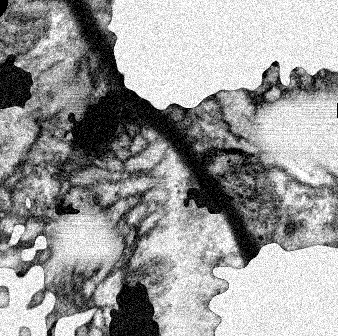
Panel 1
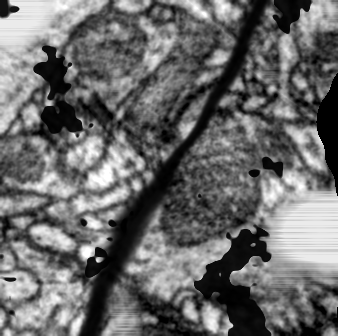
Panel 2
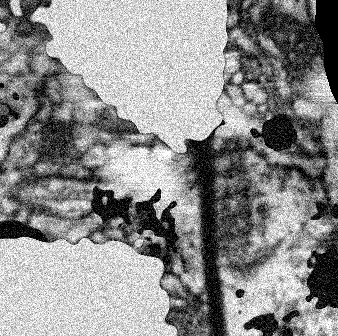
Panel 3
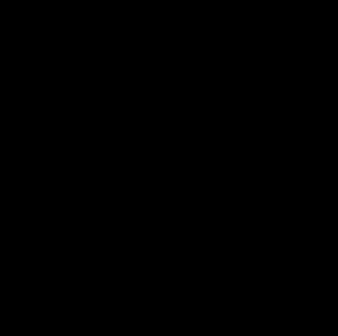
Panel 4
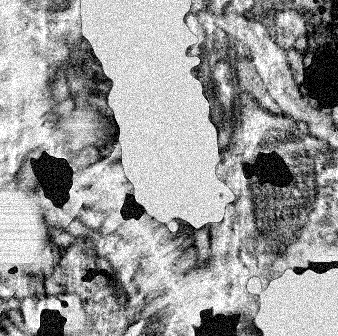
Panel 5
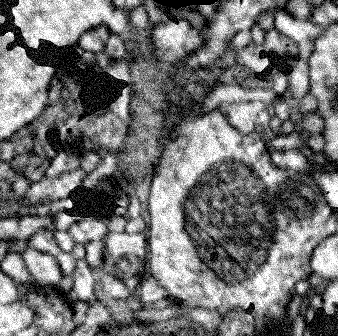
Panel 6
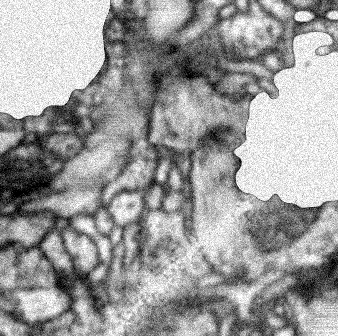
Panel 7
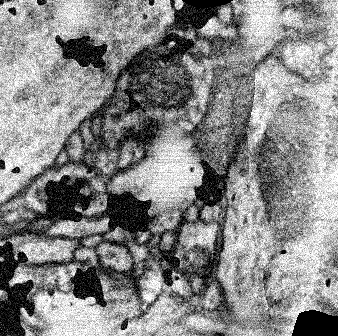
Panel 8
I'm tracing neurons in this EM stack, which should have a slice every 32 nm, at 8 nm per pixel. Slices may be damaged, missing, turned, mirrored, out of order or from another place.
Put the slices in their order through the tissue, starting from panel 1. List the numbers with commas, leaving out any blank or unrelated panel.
1, 3, 5, 2, 8, 6, 7

